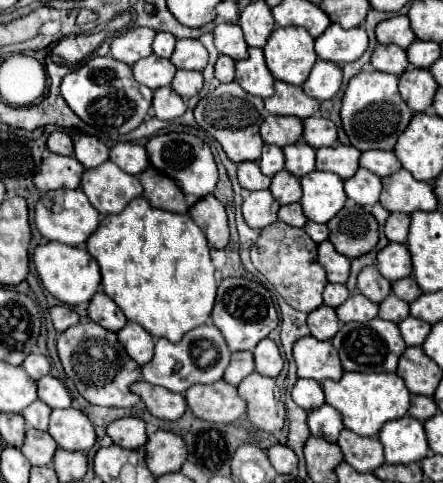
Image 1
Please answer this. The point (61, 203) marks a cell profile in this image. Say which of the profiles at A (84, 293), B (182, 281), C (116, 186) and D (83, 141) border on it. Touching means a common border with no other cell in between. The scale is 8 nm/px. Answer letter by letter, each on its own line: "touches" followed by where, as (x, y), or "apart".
A: touches (63, 243)
B: touches (93, 231)
C: touches (89, 201)
D: apart

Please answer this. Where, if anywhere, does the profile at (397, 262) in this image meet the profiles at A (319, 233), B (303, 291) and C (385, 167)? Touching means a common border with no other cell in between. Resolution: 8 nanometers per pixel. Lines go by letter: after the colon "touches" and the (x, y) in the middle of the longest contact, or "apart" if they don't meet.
A: apart
B: apart
C: apart

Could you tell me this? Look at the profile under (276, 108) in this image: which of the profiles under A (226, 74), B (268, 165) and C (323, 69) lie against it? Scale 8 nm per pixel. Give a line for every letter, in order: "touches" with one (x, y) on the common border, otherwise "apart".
A: apart
B: apart
C: touches (308, 94)

